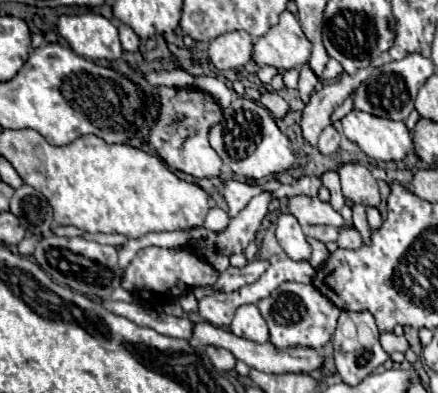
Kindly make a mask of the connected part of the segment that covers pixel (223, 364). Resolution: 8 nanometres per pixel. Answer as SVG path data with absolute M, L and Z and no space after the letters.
M206 347L206 353L208 353L212 365L214 365L218 371L230 371L230 369L234 369L234 365L236 365L234 355L232 355L230 351L226 351L226 349Z

